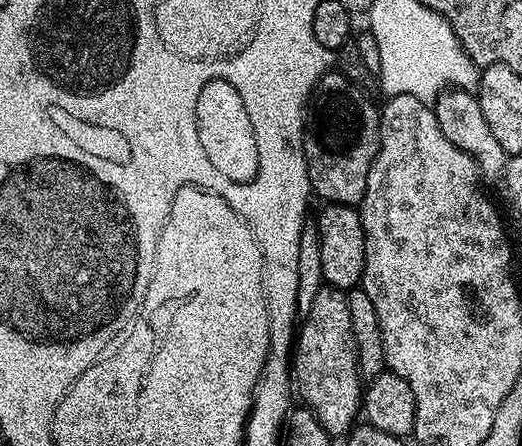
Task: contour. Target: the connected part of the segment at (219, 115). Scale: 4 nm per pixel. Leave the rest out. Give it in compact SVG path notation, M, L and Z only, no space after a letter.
M210 79L199 86L195 96L194 132L198 138L198 146L203 148L204 155L210 163L215 164L216 171L226 176L230 184L255 184L261 177L261 152L258 146L258 132L254 129L253 118L249 114L249 106L241 98L241 92L227 80Z

